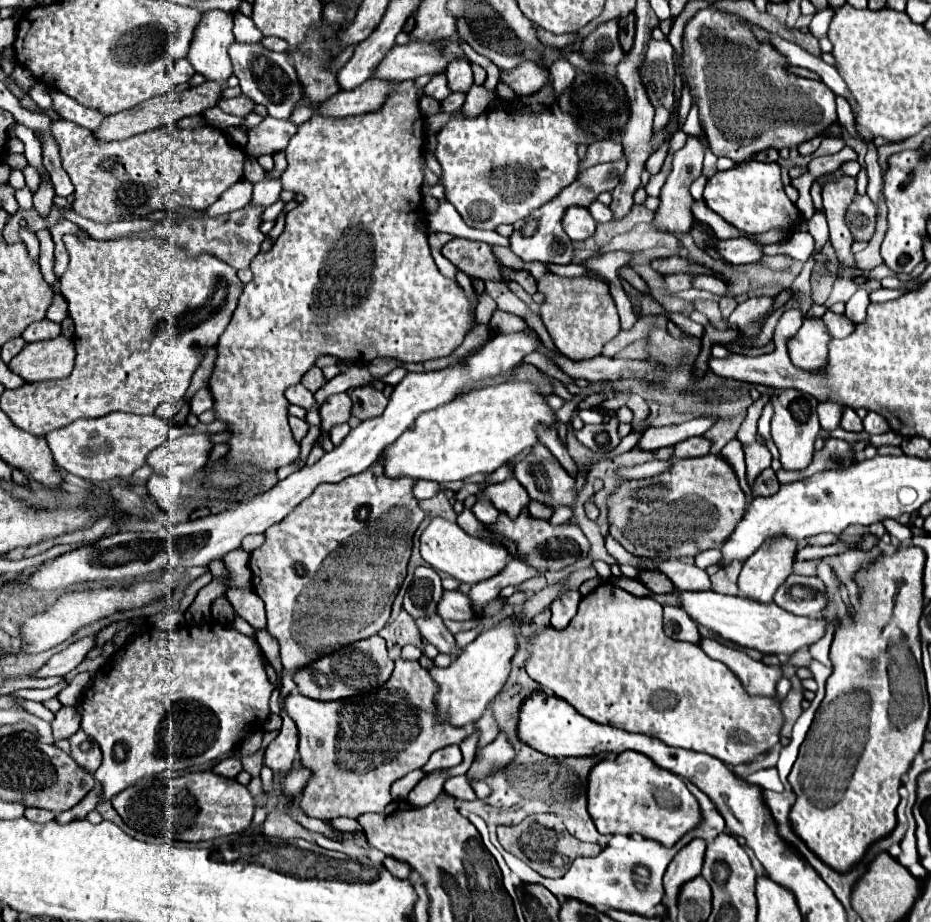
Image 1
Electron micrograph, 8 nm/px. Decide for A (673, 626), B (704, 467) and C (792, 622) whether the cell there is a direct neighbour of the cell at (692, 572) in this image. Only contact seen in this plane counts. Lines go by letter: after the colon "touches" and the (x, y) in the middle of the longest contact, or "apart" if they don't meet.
A: apart
B: touches (674, 558)
C: touches (691, 590)

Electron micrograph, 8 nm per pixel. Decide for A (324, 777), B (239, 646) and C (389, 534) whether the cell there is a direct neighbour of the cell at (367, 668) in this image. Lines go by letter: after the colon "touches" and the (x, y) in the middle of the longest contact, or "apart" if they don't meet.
A: touches (348, 697)
B: apart
C: touches (333, 651)

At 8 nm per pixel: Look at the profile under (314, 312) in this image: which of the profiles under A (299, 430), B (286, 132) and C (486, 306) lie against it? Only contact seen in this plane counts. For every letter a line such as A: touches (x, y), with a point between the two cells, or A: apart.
A: touches (291, 429)
B: touches (291, 138)
C: touches (476, 306)

